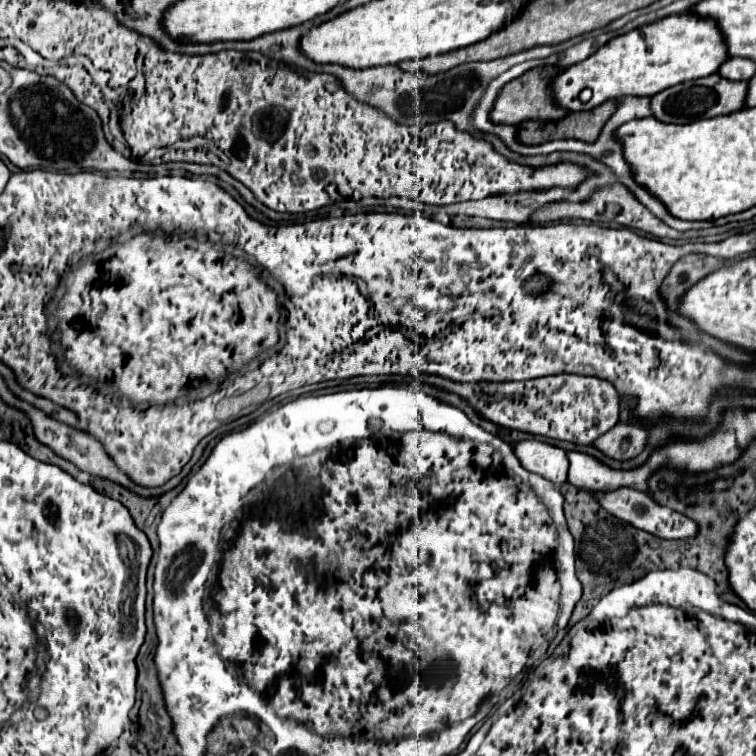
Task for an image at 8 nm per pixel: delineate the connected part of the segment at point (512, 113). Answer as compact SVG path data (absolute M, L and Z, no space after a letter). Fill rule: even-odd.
M543 65L543 67L535 67L527 73L523 73L521 77L509 81L499 97L495 99L493 109L489 111L489 119L493 123L505 123L505 125L517 125L521 121L559 121L567 115L567 111L563 111L561 107L555 107L551 95L549 95L549 85L551 79L557 75L557 71L561 71L555 65Z

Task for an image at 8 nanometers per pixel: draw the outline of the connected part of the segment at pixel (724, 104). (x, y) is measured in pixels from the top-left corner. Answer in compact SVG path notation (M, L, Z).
M713 73L703 79L679 83L655 93L651 97L651 113L657 121L663 123L693 123L699 119L711 119L711 117L727 115L731 111L739 111L743 107L745 93L747 93L745 81L729 81Z

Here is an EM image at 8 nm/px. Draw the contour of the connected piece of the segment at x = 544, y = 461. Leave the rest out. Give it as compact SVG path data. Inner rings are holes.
M531 439L515 443L515 455L523 463L527 471L533 471L545 477L551 483L565 483L567 481L567 453L559 447L547 445L543 441Z

